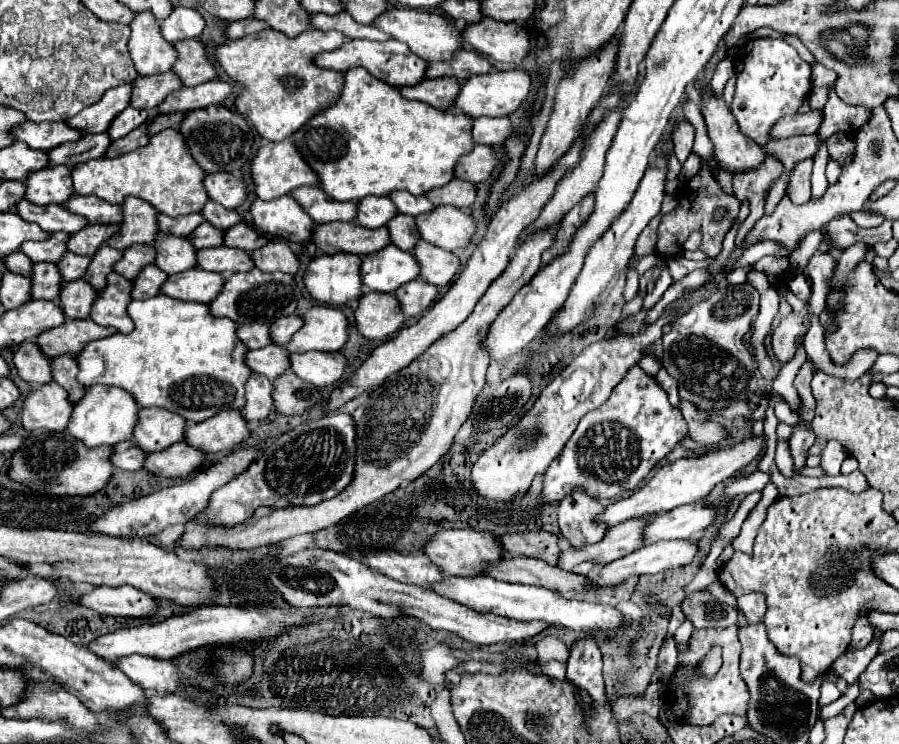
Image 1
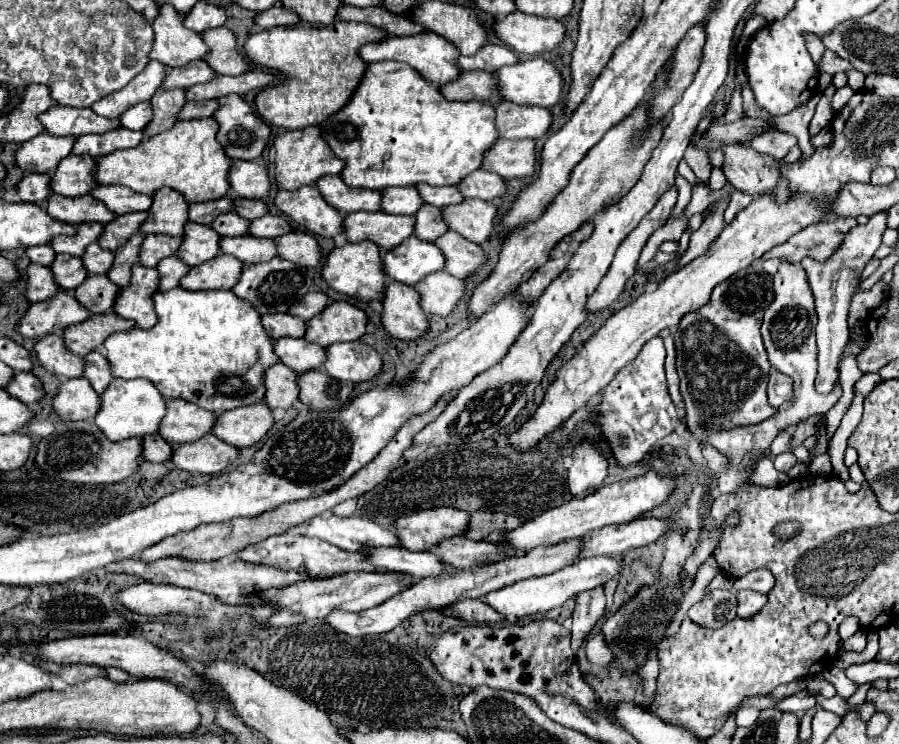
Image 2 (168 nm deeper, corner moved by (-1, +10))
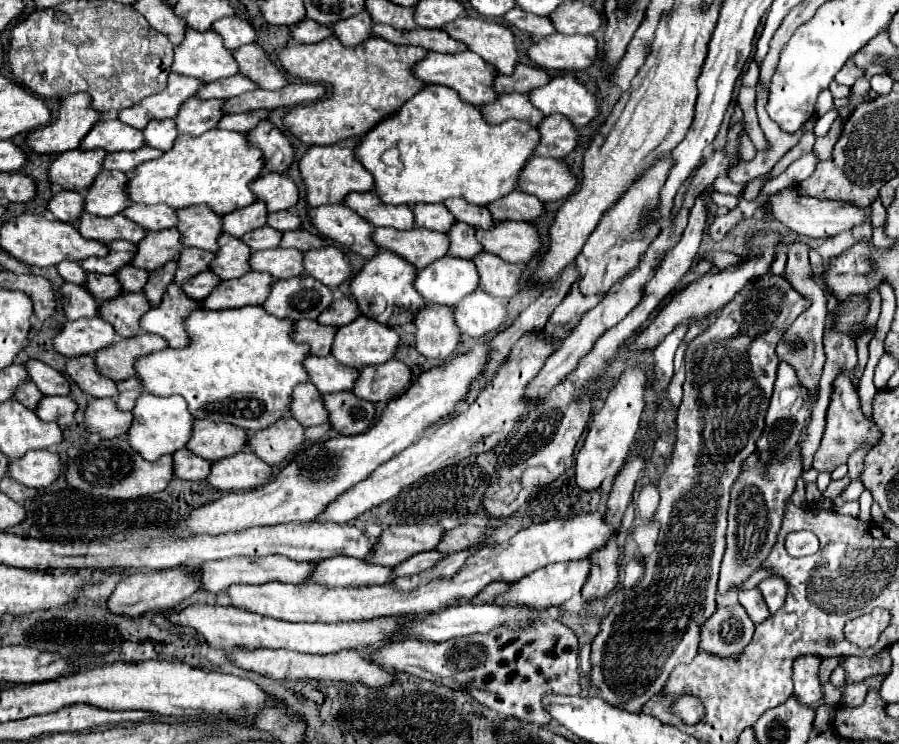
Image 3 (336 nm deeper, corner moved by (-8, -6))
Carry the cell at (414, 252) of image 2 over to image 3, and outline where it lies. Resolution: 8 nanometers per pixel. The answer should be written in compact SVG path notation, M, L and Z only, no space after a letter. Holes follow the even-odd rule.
M444 256L416 274L414 288L426 302L452 306L478 288L478 272L472 260Z

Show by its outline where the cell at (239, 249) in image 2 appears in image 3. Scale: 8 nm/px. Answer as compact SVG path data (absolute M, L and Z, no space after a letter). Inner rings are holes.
M260 250L250 254L250 268L258 272L268 272L274 280L290 278L302 274L302 252L300 250Z

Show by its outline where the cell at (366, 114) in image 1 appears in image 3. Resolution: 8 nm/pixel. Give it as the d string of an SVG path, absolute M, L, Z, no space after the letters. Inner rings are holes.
M426 84L400 110L366 132L354 148L354 156L374 176L374 194L384 204L464 198L470 204L486 206L516 188L518 172L536 144L534 126L520 120L486 124L478 108L462 102L452 88Z

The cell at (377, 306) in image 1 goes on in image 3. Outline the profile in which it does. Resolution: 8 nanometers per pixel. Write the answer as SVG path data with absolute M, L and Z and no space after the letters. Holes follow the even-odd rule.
M422 304L412 324L416 326L416 350L426 358L446 360L460 340L450 308L442 304Z

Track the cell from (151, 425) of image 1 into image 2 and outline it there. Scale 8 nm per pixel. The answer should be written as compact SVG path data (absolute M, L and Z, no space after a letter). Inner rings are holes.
M169 400L159 436L163 436L173 446L195 442L205 434L211 434L217 418L219 416L215 412L207 412L197 404L185 400Z

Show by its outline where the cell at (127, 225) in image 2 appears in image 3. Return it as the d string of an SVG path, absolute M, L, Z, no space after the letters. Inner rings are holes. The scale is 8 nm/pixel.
M158 230L158 232L148 232L142 242L138 242L136 246L136 254L130 260L130 264L134 268L142 268L142 270L156 270L162 268L164 262L168 260L176 260L178 252L182 250L182 244L178 240L178 230Z

